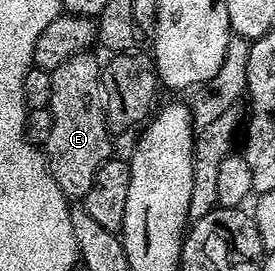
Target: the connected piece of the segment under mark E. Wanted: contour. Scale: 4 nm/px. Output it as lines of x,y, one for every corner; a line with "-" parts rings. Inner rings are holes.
90,52
77,54
50,71
52,92
49,108
52,112
52,132
48,132
44,153
50,175
56,180
62,197
66,200
85,199
88,188
92,188
92,180
96,180
96,172
111,157
112,134
106,124
106,108
102,96
103,67
100,62
98,66
92,55

